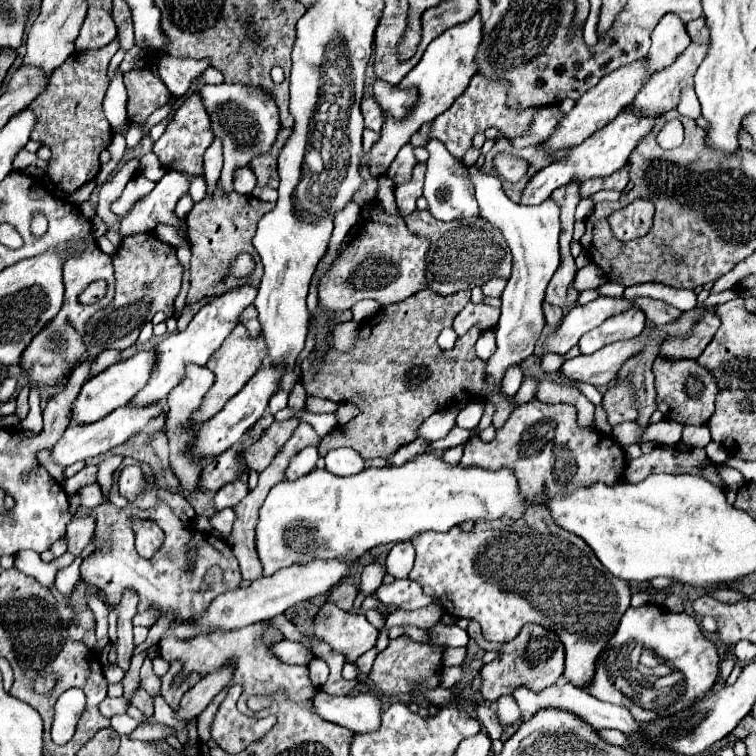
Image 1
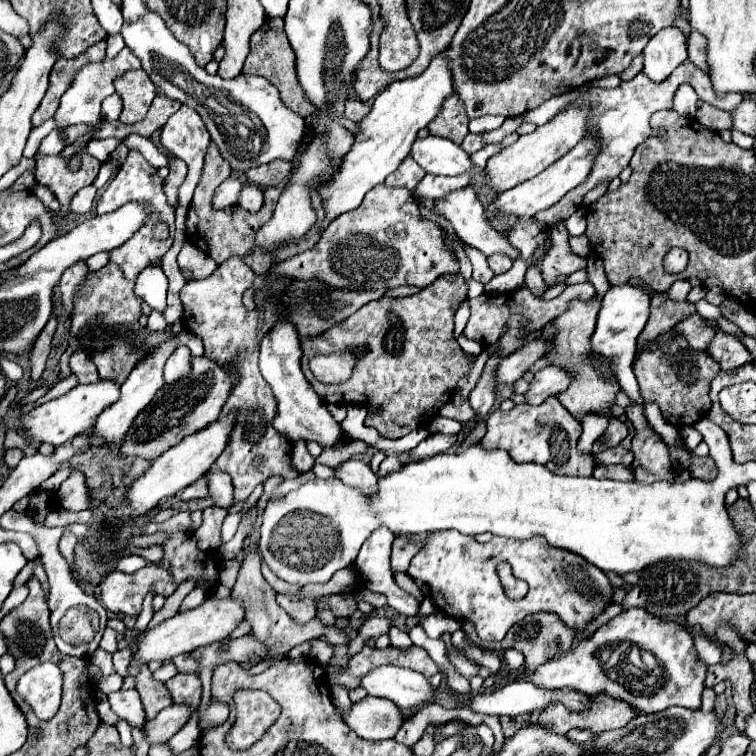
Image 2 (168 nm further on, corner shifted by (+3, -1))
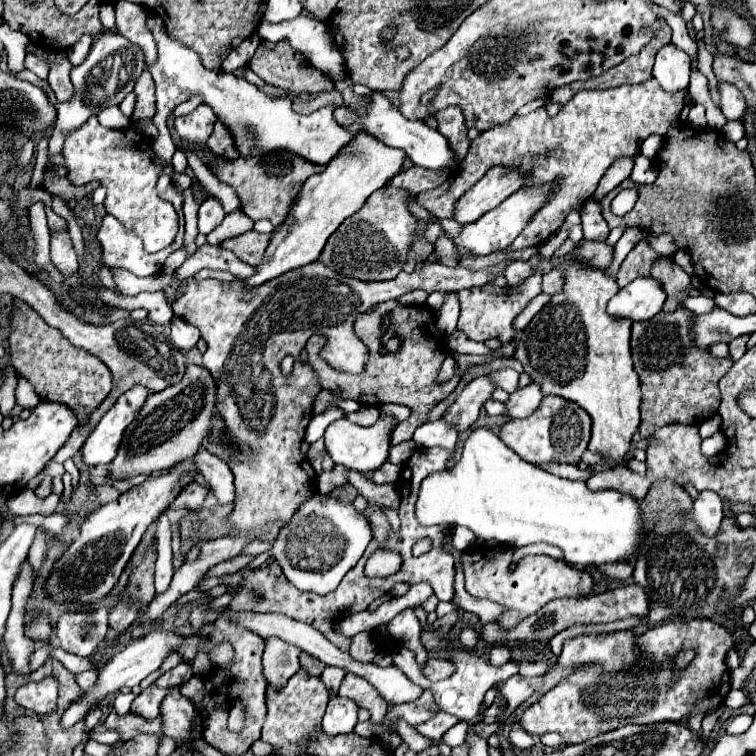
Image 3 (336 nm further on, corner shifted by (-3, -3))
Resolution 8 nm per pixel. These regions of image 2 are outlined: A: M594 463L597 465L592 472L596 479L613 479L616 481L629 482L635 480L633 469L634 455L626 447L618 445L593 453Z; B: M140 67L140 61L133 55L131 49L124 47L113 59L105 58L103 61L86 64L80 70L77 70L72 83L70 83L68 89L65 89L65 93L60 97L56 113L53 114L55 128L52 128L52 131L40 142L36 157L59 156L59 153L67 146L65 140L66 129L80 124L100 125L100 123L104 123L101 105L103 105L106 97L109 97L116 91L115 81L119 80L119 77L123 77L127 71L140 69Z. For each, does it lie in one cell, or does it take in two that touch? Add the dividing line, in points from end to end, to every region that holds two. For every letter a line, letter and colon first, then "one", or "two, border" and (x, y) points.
A: two, border (597, 465), (621, 463), (630, 466)
B: one

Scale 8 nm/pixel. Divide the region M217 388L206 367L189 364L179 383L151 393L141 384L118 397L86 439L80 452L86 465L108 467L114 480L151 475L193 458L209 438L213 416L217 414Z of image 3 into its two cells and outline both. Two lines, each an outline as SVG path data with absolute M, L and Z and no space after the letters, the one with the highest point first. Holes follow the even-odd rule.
M189 364L179 383L151 393L136 419L127 427L115 459L108 466L114 480L137 475L151 475L193 458L209 438L213 416L217 414L217 388L206 367Z
M137 384L118 397L82 447L80 456L86 465L109 466L118 453L127 427L136 419L150 394L145 386Z

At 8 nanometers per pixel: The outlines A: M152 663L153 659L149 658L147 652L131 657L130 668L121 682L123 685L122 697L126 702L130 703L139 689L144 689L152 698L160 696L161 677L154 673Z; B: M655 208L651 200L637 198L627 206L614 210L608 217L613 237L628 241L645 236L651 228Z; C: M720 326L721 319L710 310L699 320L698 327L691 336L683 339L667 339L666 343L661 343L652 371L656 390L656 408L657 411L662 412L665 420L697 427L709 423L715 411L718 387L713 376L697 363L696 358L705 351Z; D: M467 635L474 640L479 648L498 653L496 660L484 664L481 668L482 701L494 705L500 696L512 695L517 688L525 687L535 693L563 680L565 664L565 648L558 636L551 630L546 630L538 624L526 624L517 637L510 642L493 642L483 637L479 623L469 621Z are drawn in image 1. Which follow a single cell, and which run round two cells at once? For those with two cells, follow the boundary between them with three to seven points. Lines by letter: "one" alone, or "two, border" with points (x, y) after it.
A: two, border (145, 653), (138, 669), (138, 685), (141, 688)
B: one
C: two, border (658, 357), (673, 360), (695, 360)
D: one

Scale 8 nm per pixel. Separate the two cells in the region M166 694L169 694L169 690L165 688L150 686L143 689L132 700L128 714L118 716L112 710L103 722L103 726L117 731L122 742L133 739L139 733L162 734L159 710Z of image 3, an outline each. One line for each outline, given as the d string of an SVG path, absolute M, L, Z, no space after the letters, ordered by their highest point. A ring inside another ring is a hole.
M150 686L143 689L143 691L132 700L129 712L138 717L142 717L145 721L153 721L159 717L159 710L161 701L165 699L169 690L165 688L158 688Z
M112 710L103 722L103 726L106 726L107 729L117 731L119 740L122 742L133 739L133 737L139 735L139 733L150 732L162 734L160 717L156 717L153 721L145 721L142 717L130 714L130 712L123 716L118 716L118 714Z

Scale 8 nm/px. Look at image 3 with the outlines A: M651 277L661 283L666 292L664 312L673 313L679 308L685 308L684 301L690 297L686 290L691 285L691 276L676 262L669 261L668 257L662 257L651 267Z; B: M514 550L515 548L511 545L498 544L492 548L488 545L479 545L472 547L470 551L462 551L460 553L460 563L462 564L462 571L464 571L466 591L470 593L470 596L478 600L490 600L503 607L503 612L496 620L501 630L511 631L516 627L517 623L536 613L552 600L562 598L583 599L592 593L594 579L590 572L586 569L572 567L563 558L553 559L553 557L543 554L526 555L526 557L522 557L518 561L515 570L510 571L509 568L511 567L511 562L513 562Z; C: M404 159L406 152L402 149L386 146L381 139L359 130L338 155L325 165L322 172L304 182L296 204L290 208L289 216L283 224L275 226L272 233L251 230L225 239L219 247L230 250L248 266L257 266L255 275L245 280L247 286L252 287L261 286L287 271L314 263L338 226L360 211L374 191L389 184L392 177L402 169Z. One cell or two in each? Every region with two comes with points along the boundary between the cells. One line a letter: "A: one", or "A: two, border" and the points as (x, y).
A: one
B: one
C: two, border (283, 226), (269, 239), (269, 243), (257, 266)

